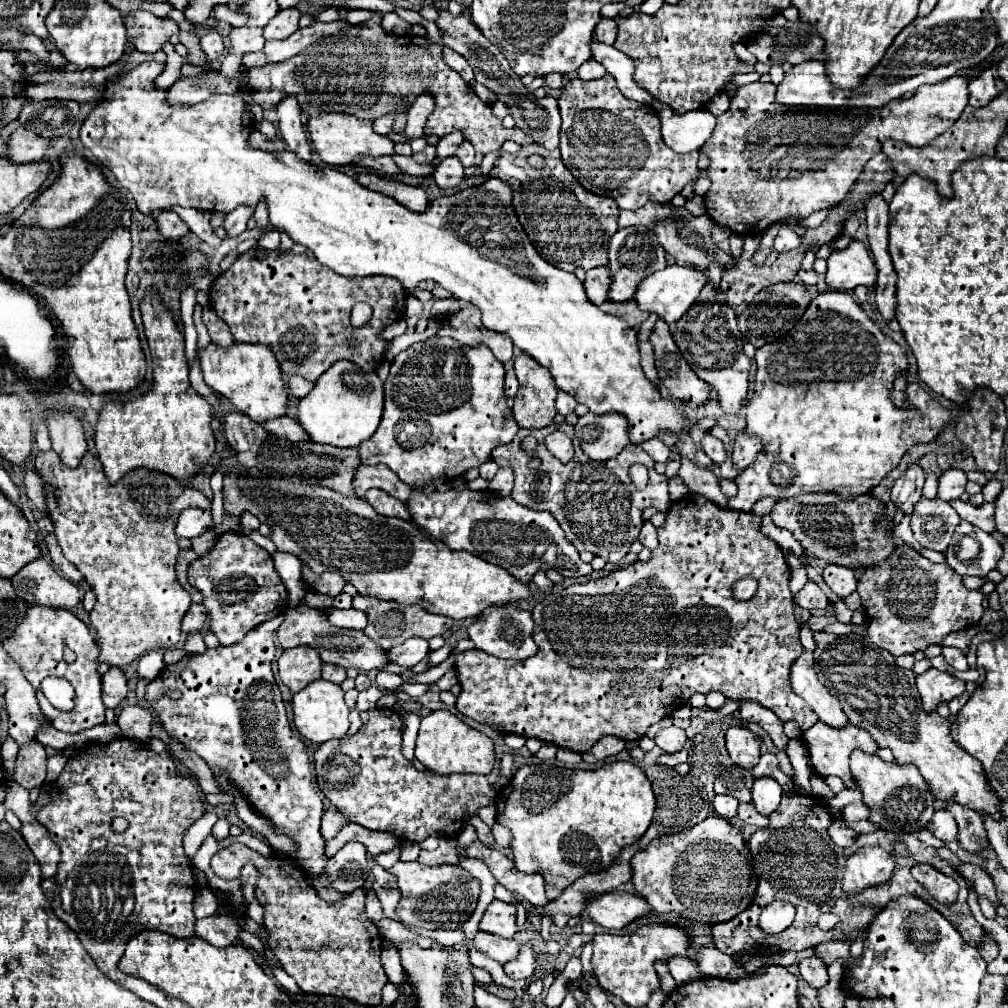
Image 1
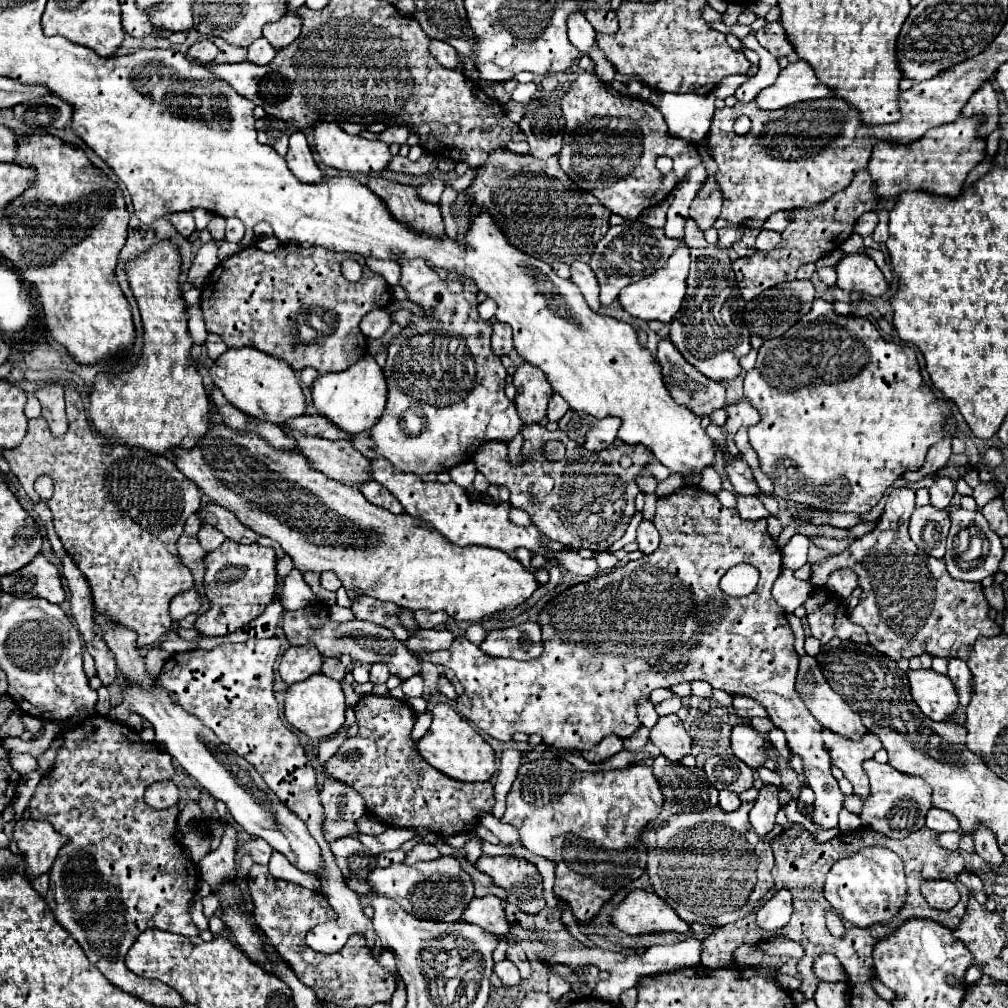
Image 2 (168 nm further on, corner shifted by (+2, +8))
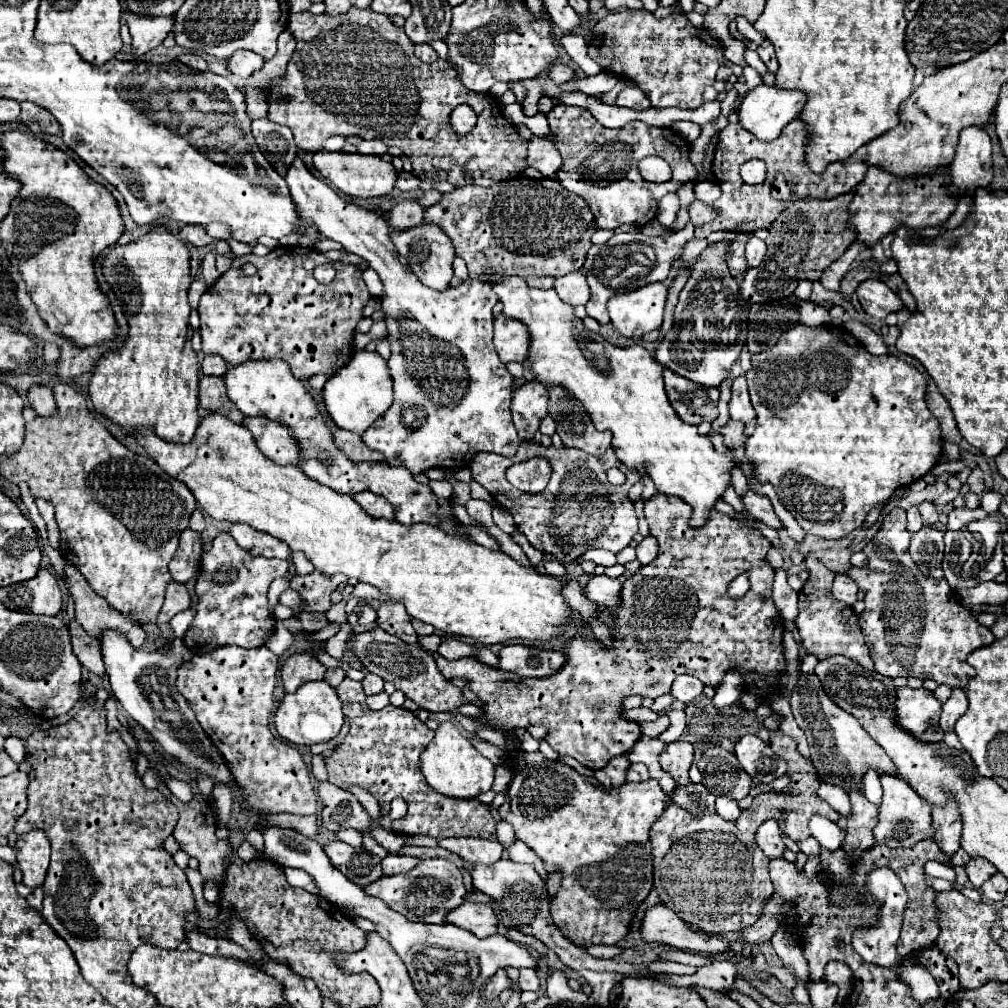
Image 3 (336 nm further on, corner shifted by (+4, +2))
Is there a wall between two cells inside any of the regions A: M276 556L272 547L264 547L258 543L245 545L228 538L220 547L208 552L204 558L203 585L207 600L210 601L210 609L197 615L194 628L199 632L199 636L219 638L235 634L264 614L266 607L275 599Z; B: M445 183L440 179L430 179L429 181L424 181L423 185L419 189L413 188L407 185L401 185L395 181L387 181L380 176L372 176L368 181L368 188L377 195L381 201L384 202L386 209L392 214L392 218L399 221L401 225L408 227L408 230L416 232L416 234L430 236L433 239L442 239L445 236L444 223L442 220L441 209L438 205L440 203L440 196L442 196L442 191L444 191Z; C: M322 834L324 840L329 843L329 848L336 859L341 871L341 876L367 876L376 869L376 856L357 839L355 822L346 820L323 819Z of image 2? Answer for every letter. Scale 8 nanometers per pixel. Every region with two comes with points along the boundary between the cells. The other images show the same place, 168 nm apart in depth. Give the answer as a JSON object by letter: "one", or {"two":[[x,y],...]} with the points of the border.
{"A":"one","B":{"two":[[417,189],[416,194],[421,200],[437,205]]},"C":{"two":[[356,836],[344,835],[329,843]]}}

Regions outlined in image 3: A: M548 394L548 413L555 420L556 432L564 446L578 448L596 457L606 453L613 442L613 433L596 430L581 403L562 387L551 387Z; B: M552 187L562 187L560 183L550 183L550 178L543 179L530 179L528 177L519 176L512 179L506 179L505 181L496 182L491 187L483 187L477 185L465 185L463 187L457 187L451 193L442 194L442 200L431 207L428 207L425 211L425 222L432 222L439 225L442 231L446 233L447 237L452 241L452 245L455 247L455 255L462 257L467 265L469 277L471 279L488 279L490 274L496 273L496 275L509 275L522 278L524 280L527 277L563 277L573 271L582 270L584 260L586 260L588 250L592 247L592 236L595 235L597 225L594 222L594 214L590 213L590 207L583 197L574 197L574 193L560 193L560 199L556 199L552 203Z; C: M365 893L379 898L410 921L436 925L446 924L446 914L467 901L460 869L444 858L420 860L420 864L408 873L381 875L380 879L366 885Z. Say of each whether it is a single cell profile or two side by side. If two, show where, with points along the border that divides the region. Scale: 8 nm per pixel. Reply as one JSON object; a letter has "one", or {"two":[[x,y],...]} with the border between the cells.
{"A":"one","B":"one","C":"one"}

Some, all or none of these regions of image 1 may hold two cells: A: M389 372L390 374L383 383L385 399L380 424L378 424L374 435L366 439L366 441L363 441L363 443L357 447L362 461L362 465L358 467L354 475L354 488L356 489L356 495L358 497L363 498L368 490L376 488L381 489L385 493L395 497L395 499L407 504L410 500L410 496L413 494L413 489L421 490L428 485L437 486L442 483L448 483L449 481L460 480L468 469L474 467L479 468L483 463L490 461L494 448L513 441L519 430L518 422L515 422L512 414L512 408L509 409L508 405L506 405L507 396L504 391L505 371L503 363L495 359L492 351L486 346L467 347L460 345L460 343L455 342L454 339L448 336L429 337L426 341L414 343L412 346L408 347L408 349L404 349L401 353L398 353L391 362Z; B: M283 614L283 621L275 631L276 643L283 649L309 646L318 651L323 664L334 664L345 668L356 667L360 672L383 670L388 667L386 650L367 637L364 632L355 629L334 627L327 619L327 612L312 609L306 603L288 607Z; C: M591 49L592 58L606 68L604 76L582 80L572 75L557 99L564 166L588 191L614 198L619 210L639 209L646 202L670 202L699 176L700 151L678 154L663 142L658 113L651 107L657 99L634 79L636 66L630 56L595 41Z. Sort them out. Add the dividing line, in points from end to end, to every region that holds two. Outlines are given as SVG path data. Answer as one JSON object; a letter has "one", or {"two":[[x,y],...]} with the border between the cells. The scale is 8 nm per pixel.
{"A":{"two":[[362,464],[381,464],[387,466],[413,488]]},"B":"one","C":{"two":[[606,71],[624,95],[638,102],[651,105]]}}

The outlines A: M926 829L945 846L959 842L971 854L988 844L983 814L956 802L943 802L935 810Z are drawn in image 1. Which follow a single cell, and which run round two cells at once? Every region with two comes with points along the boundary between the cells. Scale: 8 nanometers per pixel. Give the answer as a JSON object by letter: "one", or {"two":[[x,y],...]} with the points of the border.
{"A":{"two":[[940,806],[953,817],[957,825],[957,841]]}}

